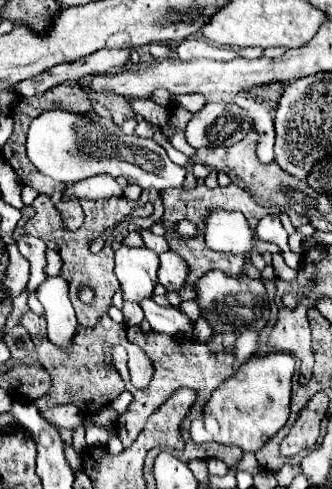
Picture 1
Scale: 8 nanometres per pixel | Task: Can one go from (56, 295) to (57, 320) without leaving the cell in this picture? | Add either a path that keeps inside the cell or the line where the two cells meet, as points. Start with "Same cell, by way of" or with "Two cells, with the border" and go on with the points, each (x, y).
Same cell, by way of (57, 308)

